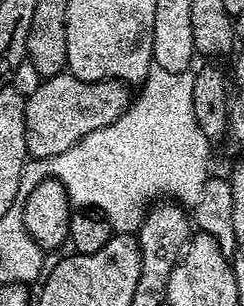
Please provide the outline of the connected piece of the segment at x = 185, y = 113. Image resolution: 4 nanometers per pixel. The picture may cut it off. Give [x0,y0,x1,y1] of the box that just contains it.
[19,68,211,234]

